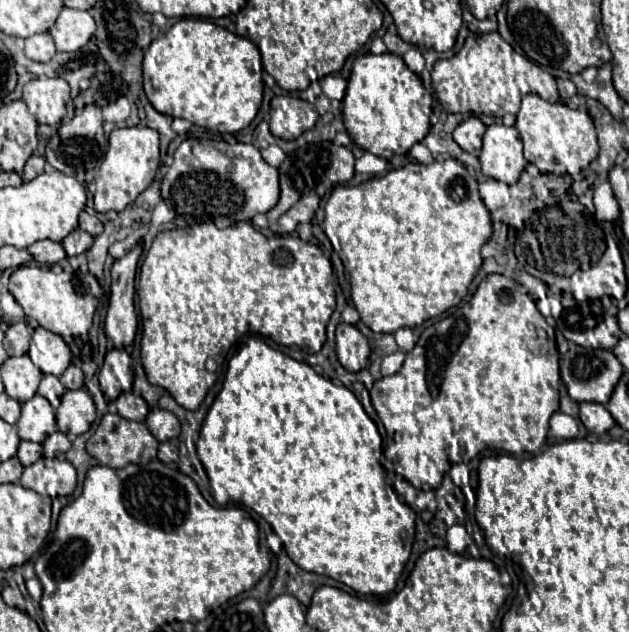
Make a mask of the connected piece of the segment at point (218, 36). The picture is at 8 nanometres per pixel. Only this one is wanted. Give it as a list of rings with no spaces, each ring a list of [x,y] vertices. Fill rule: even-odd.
[[[180,18],[161,38],[153,40],[145,52],[143,86],[149,102],[161,114],[185,118],[197,126],[220,134],[235,134],[251,124],[261,106],[264,83],[261,80],[261,54],[253,42],[235,36],[213,21],[203,18]]]

